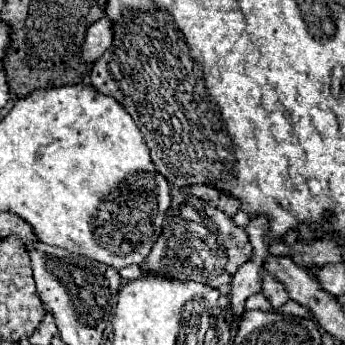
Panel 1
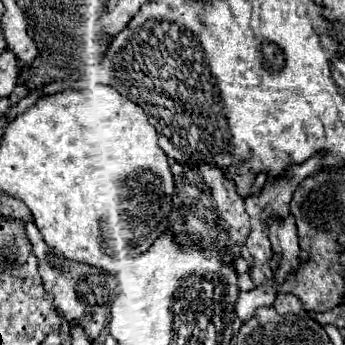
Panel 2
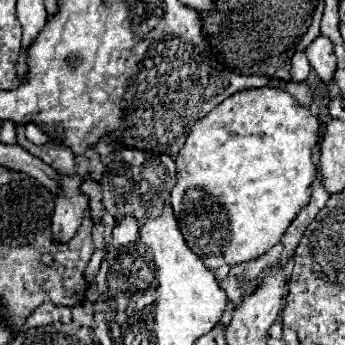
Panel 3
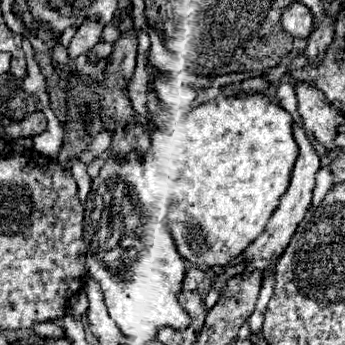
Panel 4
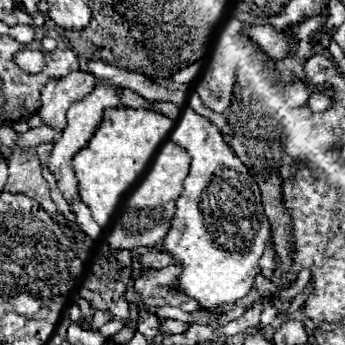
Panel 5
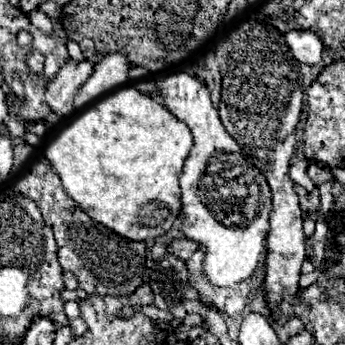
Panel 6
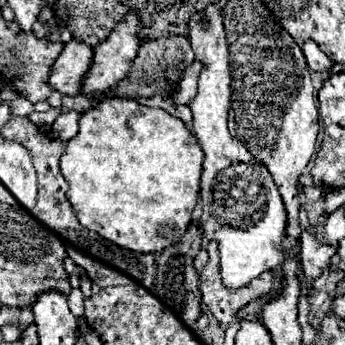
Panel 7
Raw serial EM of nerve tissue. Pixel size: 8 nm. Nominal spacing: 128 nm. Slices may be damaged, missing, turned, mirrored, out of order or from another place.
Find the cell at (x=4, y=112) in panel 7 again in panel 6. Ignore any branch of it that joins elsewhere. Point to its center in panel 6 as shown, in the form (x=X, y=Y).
(x=3, y=157)

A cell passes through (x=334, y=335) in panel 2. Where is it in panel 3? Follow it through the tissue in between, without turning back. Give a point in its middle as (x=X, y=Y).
(x=47, y=313)

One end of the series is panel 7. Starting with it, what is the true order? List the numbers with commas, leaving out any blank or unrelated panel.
7, 6, 5, 4, 3, 2, 1

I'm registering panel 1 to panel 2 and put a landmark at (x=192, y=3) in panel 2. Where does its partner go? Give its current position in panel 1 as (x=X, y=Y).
(x=190, y=10)

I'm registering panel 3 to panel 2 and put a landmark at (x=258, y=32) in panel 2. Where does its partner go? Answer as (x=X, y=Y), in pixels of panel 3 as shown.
(x=89, y=39)

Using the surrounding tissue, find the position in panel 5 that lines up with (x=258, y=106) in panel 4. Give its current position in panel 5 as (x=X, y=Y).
(x=106, y=114)

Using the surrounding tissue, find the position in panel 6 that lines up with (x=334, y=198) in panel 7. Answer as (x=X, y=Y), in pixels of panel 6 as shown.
(x=333, y=182)

